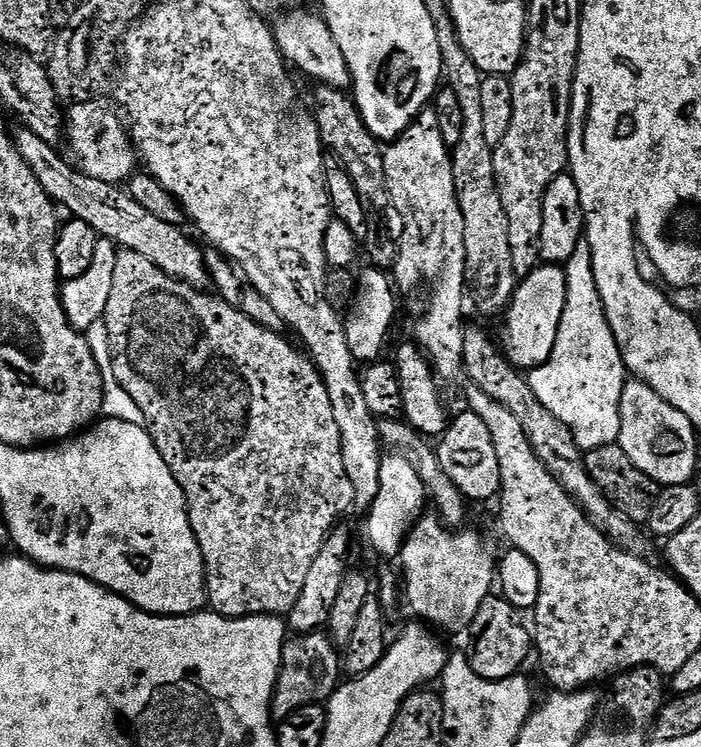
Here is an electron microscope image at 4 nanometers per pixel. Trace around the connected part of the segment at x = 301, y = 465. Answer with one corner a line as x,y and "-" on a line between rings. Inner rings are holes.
127,250
117,251
114,286
110,289
110,302
106,302
102,321
110,334
114,378
120,383
122,390
126,390
130,398
134,398
138,410
142,410
144,424
152,435
152,441
158,446
166,466
170,466
178,486
182,486
184,501
188,504
190,526
204,559
204,581
208,584
207,607
220,616
229,616
232,620
243,616
284,618
294,602
298,602
298,594
302,594
302,586
306,582
306,573
310,571
310,566
314,566
314,558
318,558
322,542
326,542
333,528
337,527
339,520
336,519
353,507
354,489
350,486
342,464
342,440
339,438
338,422
334,422
330,394
326,394
324,380
311,356
299,347
296,349
287,340
287,335
271,332
258,326
256,322
250,322
246,314
221,300
219,295
207,296
208,294
207,291
191,288
189,284
158,270
158,266
154,266
150,258
142,258
142,254

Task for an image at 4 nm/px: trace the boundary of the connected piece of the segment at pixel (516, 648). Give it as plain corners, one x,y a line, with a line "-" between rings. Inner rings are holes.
490,594
478,606
478,614
474,614
474,622
468,628
466,653
468,662
474,673
486,680
510,679
521,671
524,659
528,656
528,648
533,647
534,640
524,629
520,621
521,613
510,602
506,602
499,594

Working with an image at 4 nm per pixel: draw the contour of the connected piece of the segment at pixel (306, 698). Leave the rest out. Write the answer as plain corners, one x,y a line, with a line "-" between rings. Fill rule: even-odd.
327,631
311,632
305,636
293,635
285,639
280,673
272,695
273,721
285,720
287,716
294,714
294,710
302,710
302,706
324,704
332,699
341,683
342,656

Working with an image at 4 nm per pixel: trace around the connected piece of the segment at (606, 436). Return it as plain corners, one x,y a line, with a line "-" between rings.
587,239
578,242
563,269
566,274
566,304
558,326
558,338
554,338
554,350
550,350
548,361
531,369
527,377
534,394
538,394
538,402
563,422
576,445
589,453
619,441
620,403
626,369
598,294
598,282
594,282
594,262

